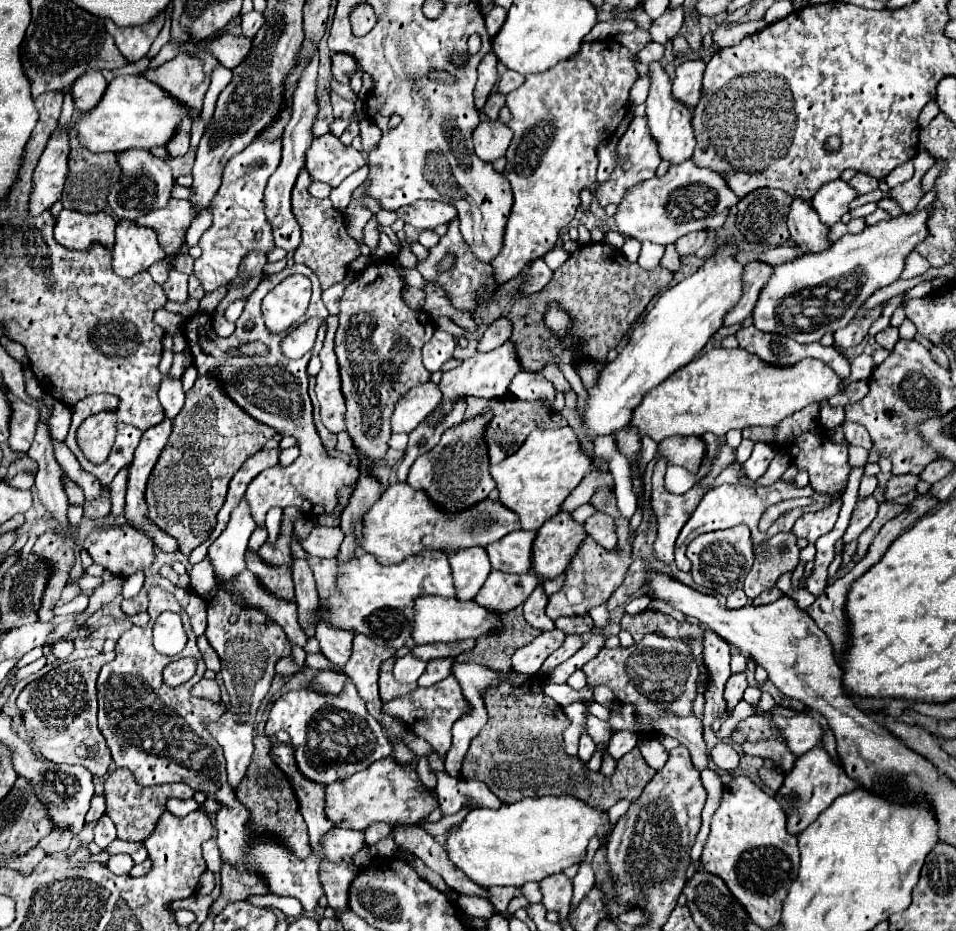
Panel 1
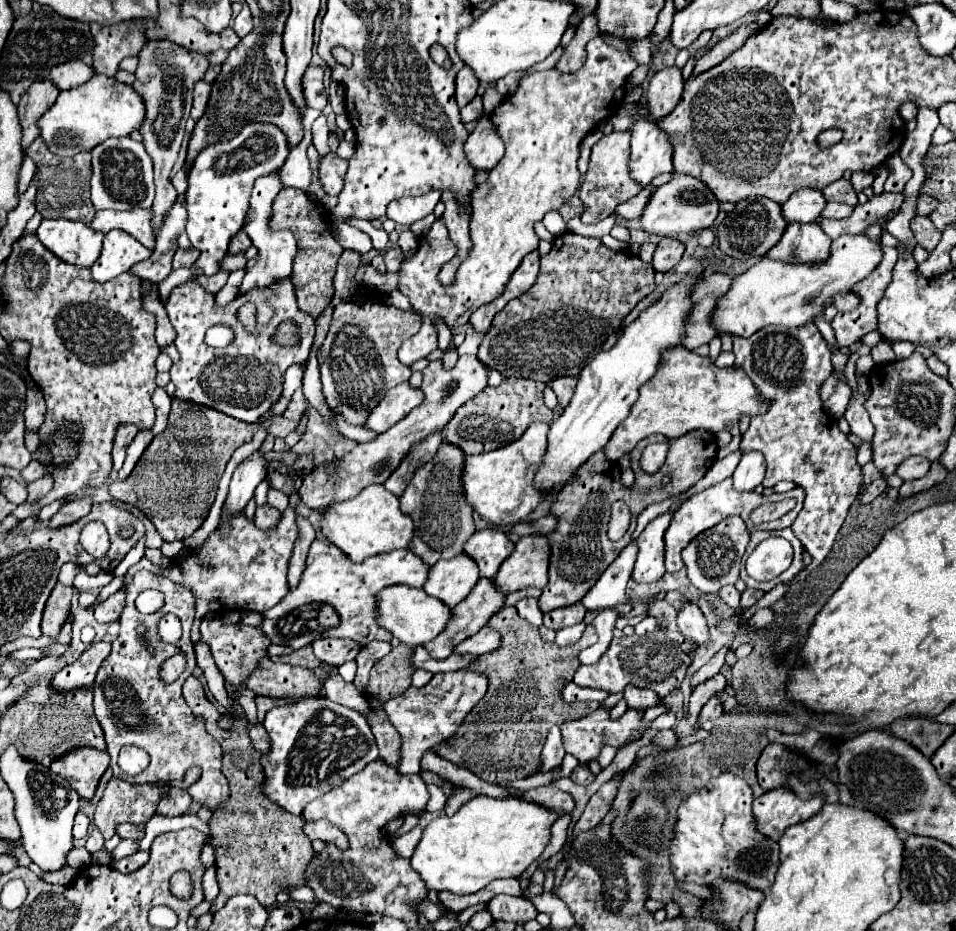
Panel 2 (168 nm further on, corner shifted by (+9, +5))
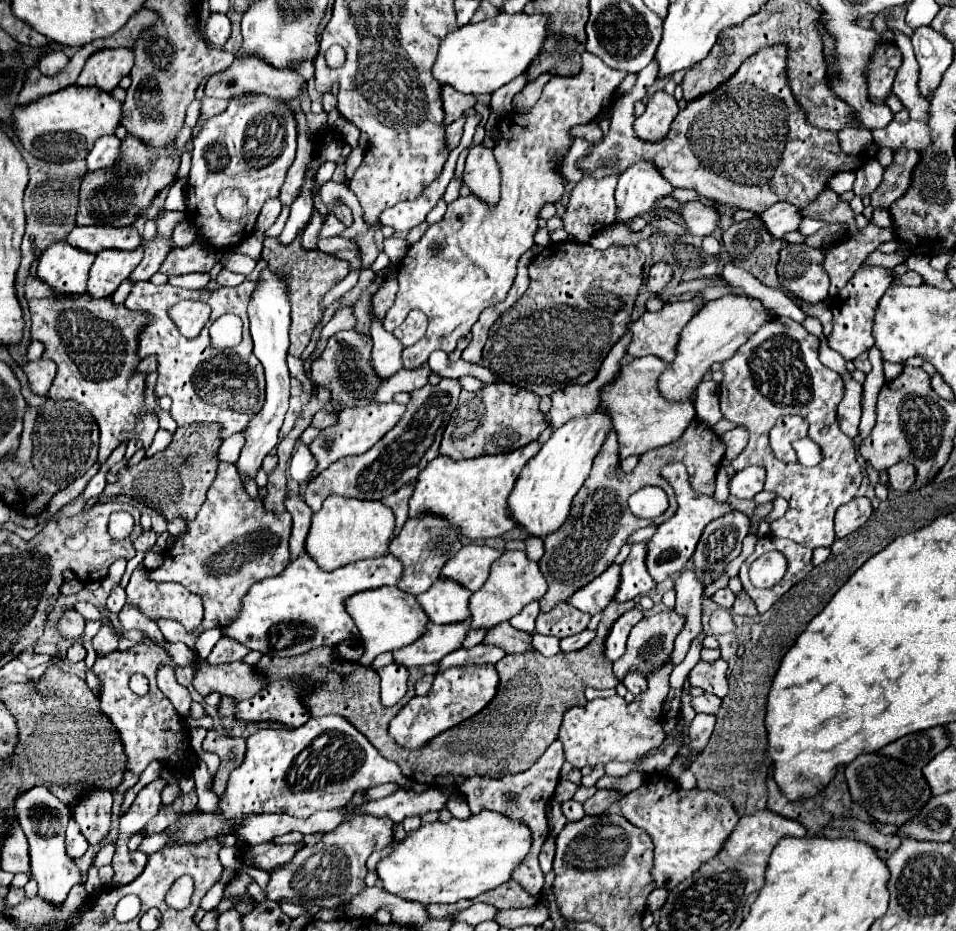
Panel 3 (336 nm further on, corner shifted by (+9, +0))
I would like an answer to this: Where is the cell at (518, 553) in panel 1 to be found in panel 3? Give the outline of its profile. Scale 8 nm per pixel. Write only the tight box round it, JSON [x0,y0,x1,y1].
[440,545,500,591]

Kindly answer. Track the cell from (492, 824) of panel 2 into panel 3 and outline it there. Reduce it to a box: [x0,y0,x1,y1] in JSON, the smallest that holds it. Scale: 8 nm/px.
[376,811,532,905]

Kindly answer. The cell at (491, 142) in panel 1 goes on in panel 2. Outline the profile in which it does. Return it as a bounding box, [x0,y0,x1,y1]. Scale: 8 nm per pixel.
[464,116,504,170]

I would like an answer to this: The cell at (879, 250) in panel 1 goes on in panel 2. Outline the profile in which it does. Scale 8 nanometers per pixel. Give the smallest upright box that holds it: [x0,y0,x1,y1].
[716,232,882,336]

